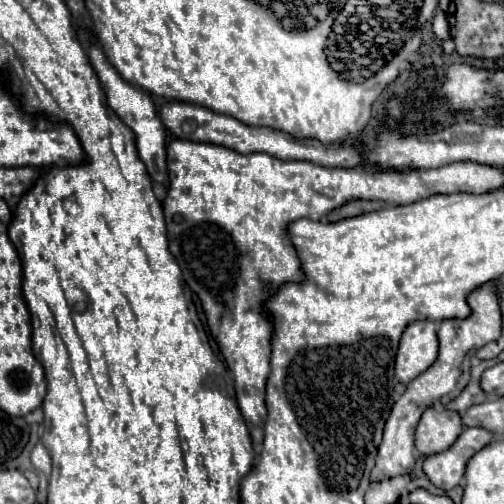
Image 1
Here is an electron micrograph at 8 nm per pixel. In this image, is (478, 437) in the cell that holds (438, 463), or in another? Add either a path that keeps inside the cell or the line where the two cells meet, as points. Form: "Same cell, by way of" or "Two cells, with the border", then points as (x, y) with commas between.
Same cell, by way of (460, 452)

